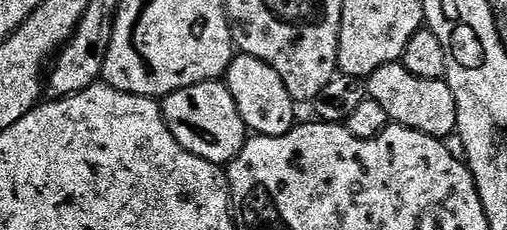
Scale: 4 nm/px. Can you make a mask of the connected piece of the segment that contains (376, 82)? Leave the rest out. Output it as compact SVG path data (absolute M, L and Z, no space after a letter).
M395 63L380 67L375 73L371 73L369 77L365 78L365 82L369 100L380 103L380 107L384 107L384 111L390 116L393 124L403 125L405 129L415 129L428 134L429 137L439 139L449 138L449 133L453 134L457 130L458 108L456 107L456 95L450 90L445 80L420 79L416 75L412 75L412 71L405 69L402 64Z

